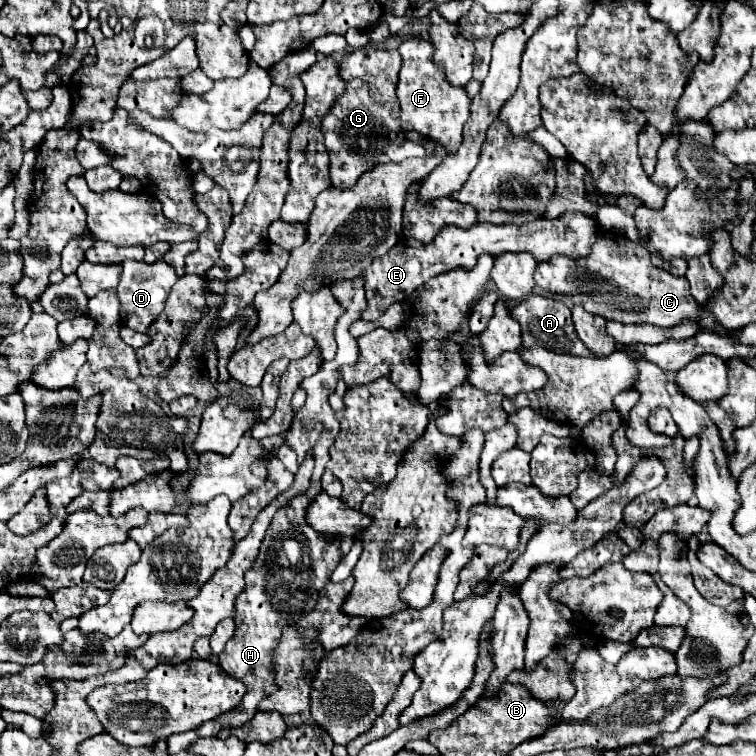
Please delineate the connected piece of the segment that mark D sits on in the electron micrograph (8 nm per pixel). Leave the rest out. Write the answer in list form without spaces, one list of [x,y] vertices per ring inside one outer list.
[[[138,260],[122,262],[122,274],[118,284],[122,324],[126,324],[136,332],[146,332],[150,322],[154,322],[154,318],[158,318],[158,314],[164,310],[164,302],[176,280],[178,280],[176,270],[168,266],[164,260],[156,260],[154,264],[138,262]]]

